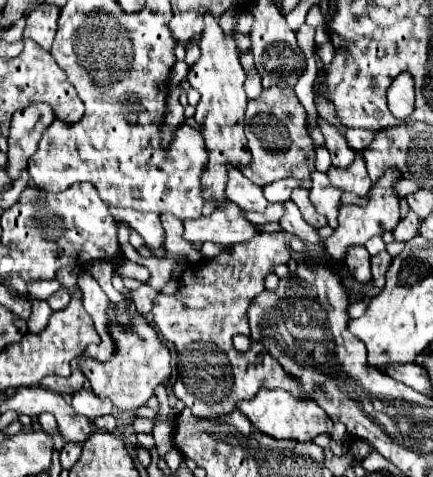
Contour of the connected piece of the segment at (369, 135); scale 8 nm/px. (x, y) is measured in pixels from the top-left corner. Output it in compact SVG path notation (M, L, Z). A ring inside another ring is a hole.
M350 128L350 130L346 130L346 140L348 140L348 146L352 150L368 148L368 144L372 144L374 138L376 138L376 132L372 132L368 128Z

